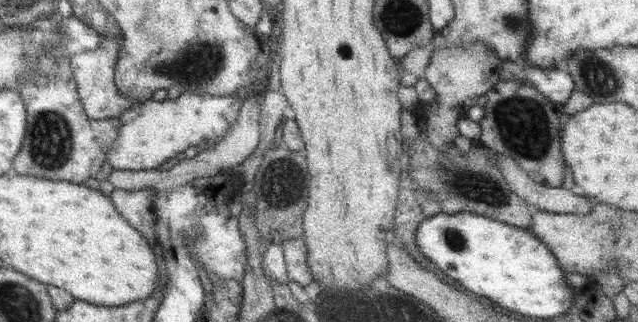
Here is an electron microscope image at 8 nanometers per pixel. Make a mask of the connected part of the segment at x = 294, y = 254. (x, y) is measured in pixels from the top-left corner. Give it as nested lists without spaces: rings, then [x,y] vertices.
[[[287,238],[281,245],[283,258],[289,280],[304,287],[312,281],[312,273],[308,271],[307,261],[305,261],[306,248],[301,238]]]

